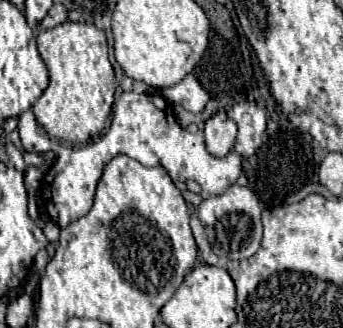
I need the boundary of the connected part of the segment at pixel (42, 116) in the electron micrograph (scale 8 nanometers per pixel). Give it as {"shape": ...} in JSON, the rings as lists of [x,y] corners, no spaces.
{"shape":[[[65,21],[53,29],[41,31],[37,49],[49,69],[49,87],[33,105],[37,123],[49,137],[69,143],[87,143],[101,135],[111,113],[113,93],[117,87],[113,67],[107,59],[107,37],[101,29],[89,23]]]}

